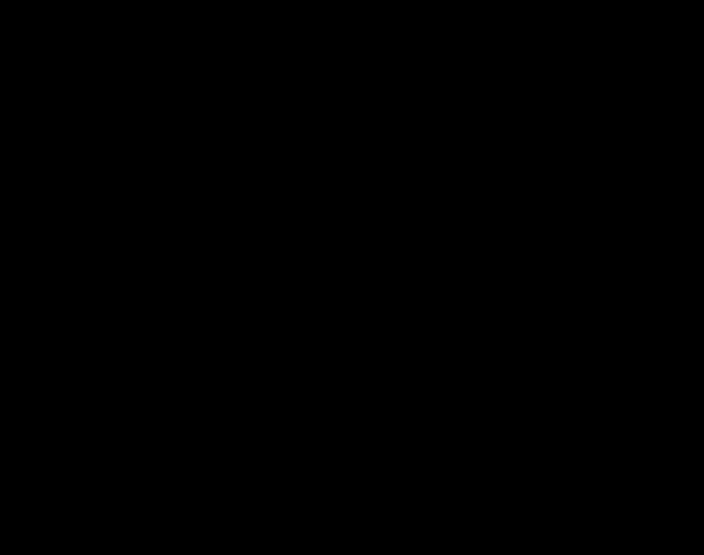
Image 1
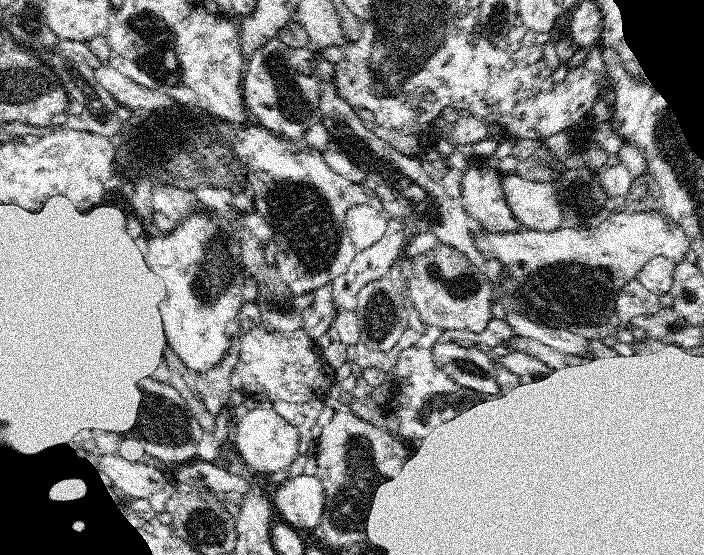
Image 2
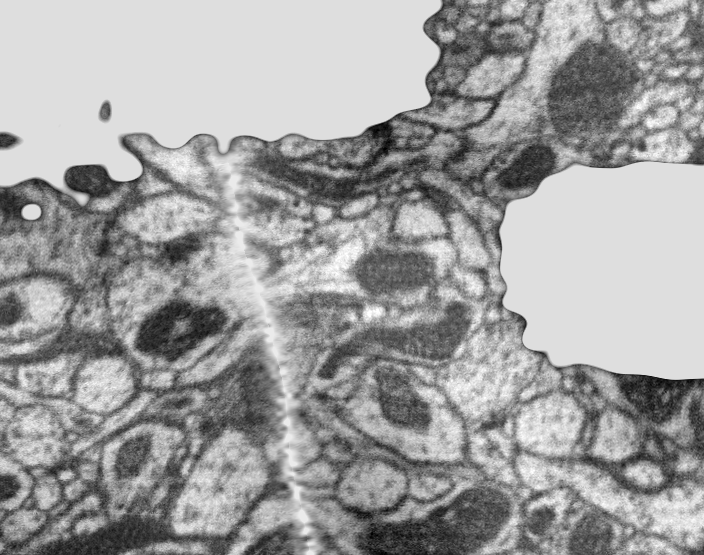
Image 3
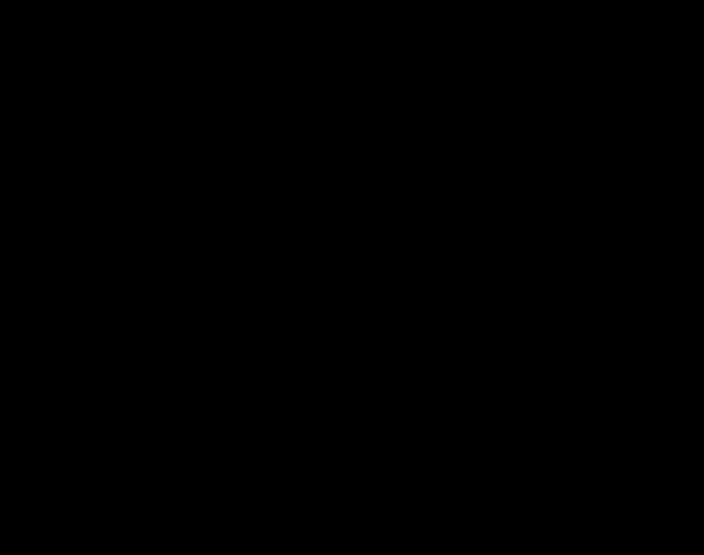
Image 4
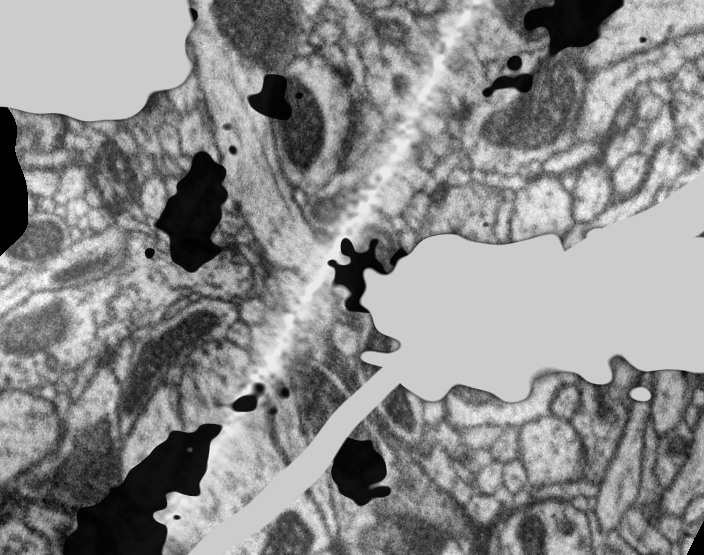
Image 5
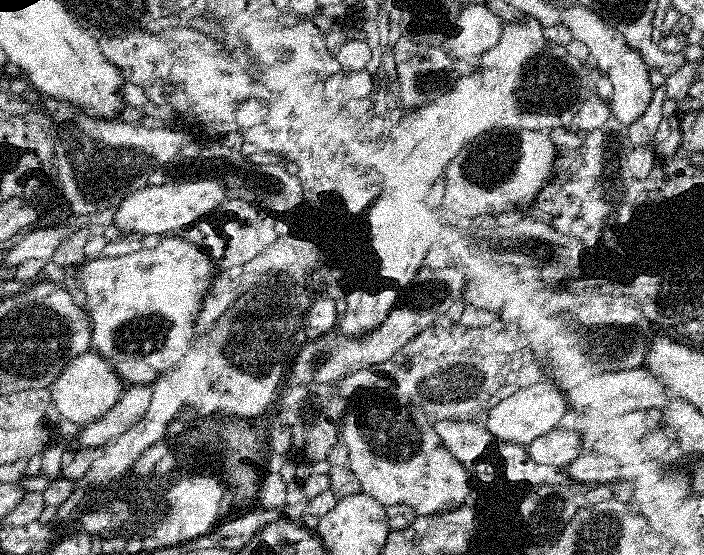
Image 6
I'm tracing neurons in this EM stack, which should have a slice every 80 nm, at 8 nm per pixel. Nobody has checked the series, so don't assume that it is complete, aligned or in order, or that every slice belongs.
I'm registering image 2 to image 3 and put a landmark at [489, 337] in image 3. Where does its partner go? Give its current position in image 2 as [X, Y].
[304, 345]

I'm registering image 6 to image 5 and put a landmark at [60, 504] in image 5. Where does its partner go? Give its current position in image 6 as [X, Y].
[69, 166]

